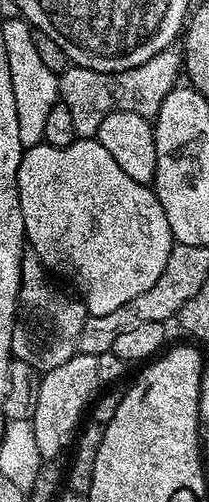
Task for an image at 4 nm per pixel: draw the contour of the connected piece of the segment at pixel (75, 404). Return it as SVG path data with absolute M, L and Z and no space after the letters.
M76 352L66 358L61 365L46 371L40 377L37 412L33 412L30 421L34 439L37 440L38 451L43 460L62 458L68 453L69 447L76 441L77 431L80 429L89 407L96 401L97 395L100 393L99 389L101 390L101 383L97 376L97 360L94 354Z

